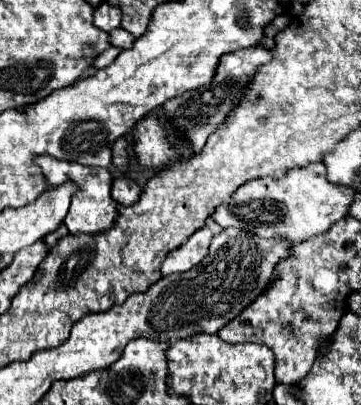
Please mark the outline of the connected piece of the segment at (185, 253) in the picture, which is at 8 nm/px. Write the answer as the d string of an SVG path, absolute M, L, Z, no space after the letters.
M202 227L196 233L192 233L184 245L180 245L178 249L172 249L166 255L166 259L160 265L162 277L192 269L198 261L202 261L208 255L210 241L212 241L212 231L208 227Z

